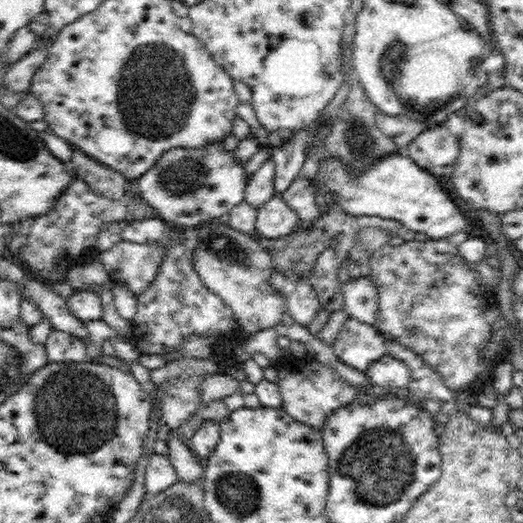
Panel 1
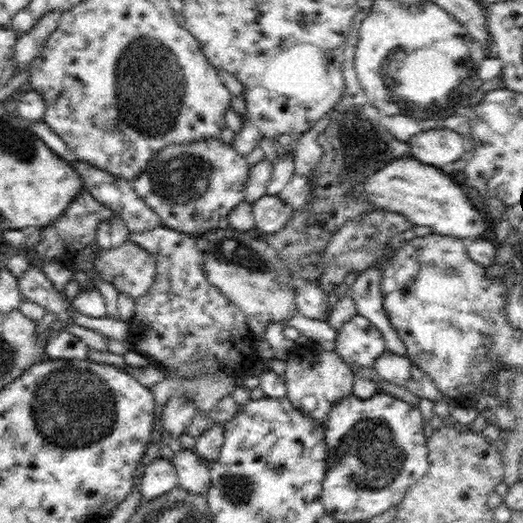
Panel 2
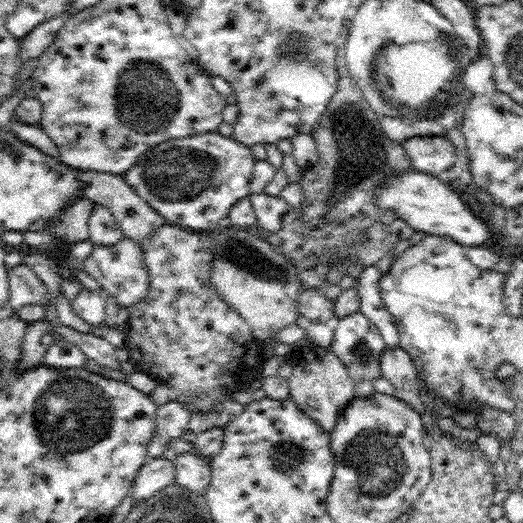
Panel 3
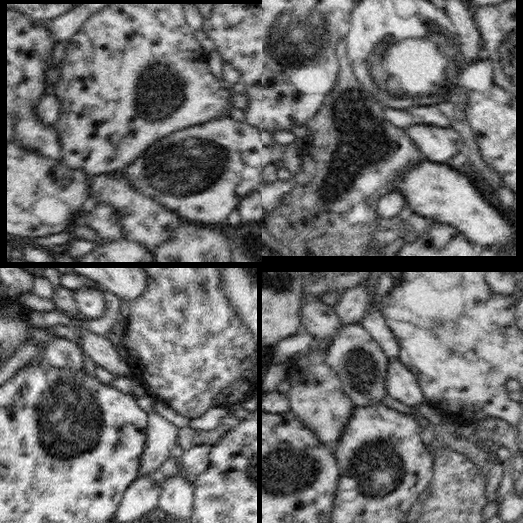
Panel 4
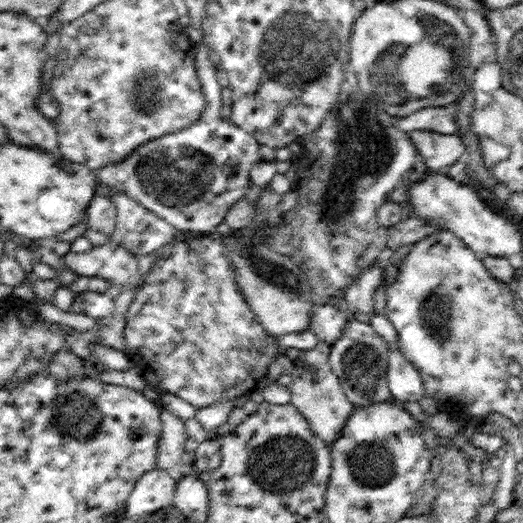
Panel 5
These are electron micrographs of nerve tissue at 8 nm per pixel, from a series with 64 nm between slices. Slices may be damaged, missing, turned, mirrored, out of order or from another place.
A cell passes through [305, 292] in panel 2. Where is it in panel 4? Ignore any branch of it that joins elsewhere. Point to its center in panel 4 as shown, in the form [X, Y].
[320, 319]

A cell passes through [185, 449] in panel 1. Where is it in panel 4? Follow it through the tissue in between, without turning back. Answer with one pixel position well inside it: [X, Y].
[175, 496]

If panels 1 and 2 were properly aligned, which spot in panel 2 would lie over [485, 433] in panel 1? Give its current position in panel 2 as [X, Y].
[471, 431]

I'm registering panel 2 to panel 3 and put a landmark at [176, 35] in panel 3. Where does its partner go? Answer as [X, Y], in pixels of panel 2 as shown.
[177, 18]

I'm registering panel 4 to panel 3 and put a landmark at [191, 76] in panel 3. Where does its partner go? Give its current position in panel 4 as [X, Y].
[206, 69]

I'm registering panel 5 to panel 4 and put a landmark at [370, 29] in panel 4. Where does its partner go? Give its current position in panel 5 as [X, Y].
[374, 38]

